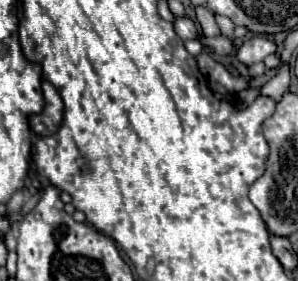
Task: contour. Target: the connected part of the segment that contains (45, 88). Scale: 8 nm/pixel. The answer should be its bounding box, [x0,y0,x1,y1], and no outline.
[28,80,62,134]

